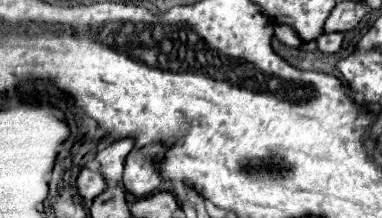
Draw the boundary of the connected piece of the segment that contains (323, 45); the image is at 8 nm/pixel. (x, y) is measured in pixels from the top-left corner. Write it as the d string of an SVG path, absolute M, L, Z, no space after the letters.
M344 33L320 35L320 39L316 39L318 51L322 51L322 53L336 53L340 49L340 45L342 45L342 39L344 39Z

